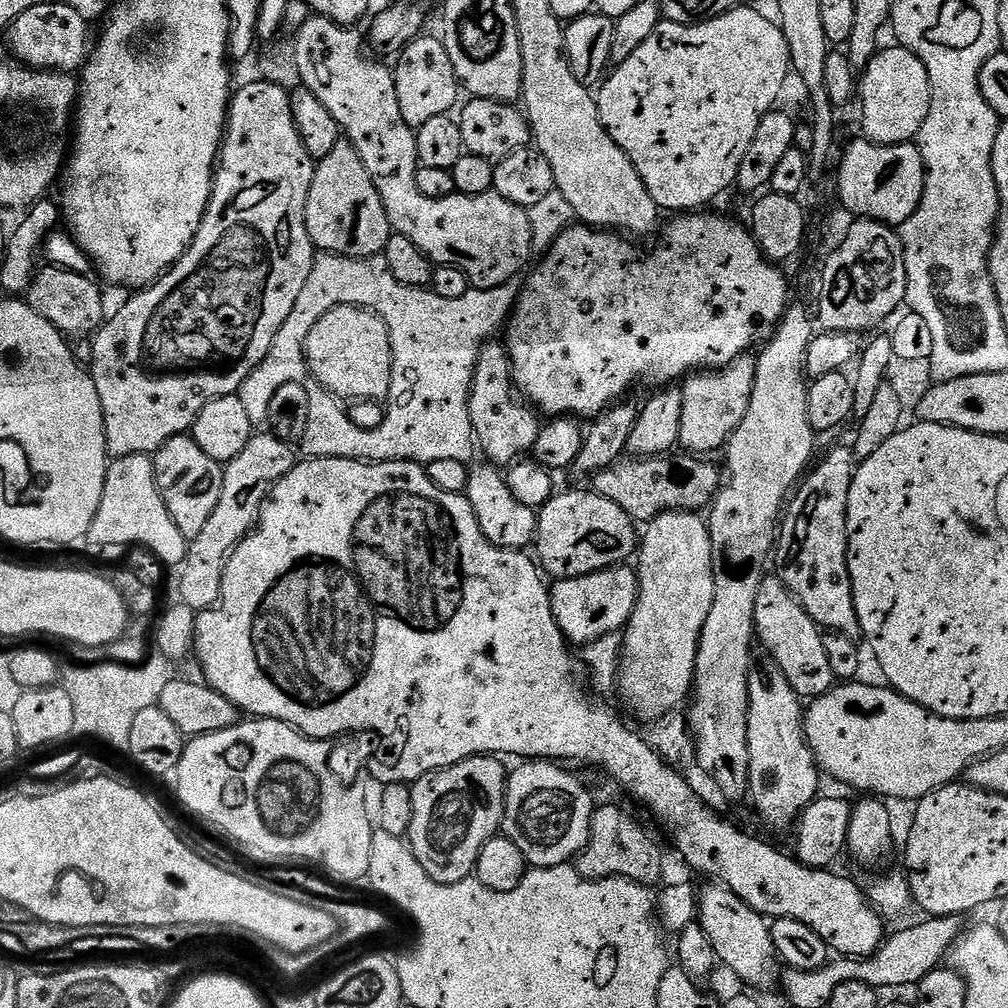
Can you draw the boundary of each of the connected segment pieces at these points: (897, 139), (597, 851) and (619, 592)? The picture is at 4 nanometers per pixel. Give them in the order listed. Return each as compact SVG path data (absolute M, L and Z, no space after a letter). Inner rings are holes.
M899 46L881 47L876 53L876 57L862 69L862 79L858 84L858 104L860 100L860 108L864 111L864 132L863 135L871 140L873 144L906 144L915 141L919 137L922 130L922 122L926 122L926 118L930 114L930 74L926 74L926 66L922 66L922 62L914 53Z
M612 804L605 808L597 807L593 811L588 845L576 857L574 867L584 880L619 878L641 886L658 883L664 872L660 865L660 852L656 849L651 834L630 813L623 812Z
M617 566L603 568L601 572L578 578L556 580L551 585L554 618L569 645L587 646L603 636L619 633L634 614L636 599L640 593L640 577L635 567Z

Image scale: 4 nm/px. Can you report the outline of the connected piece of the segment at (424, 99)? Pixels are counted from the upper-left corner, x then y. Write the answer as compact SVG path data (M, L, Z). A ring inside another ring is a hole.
M421 34L416 39L411 40L403 52L399 53L397 64L394 64L394 75L396 77L396 89L398 90L398 107L402 110L402 118L411 128L421 128L430 118L447 116L457 107L456 99L462 96L460 81L454 74L454 62L450 62L450 54L446 54L446 46L439 35L428 36Z

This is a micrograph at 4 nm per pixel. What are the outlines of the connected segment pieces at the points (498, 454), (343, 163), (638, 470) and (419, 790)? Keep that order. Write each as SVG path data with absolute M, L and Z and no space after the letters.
M503 343L485 344L474 370L468 405L475 443L484 451L483 459L493 466L511 466L532 451L542 427L537 409L529 406L518 395L512 383L512 363Z
M342 142L326 154L316 164L314 178L310 182L310 194L306 198L306 230L312 239L313 249L321 253L333 252L335 256L379 256L383 253L386 242L394 235L390 222L386 218L386 206L382 206L382 198L378 198L378 190L370 178L370 170L362 166L362 158L358 158L358 150L347 142Z
M692 454L676 455L621 458L606 470L595 473L594 491L610 498L614 506L622 506L622 510L633 522L647 522L664 512L699 513L711 505L720 491L721 469L719 472L708 458L697 458Z
M495 755L471 756L449 768L426 774L411 785L414 818L406 843L414 858L439 884L469 879L476 871L482 846L498 835L504 822L508 772Z

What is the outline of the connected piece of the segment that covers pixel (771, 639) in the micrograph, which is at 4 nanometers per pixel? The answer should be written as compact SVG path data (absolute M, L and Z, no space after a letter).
M765 575L762 586L758 586L758 599L754 602L754 622L755 639L764 643L763 651L772 657L782 674L786 674L790 686L794 686L797 694L802 698L815 698L832 691L837 679L826 658L824 632L814 622L814 618L810 618L810 614L802 610L802 606L779 575Z

